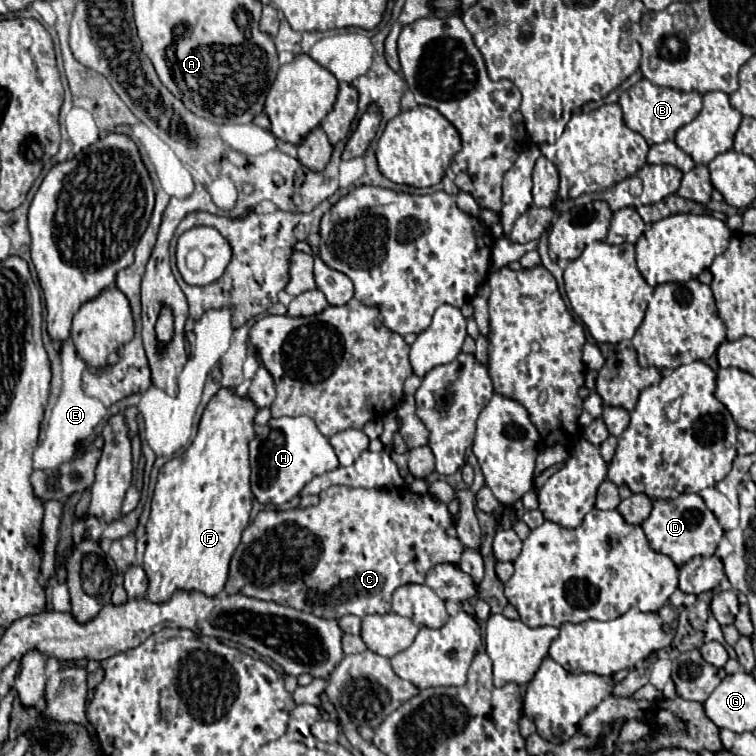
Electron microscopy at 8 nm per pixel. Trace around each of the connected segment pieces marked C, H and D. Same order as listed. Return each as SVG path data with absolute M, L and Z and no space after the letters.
M329 486L319 494L319 504L309 506L309 508L293 508L293 510L263 510L257 514L257 518L245 528L241 544L237 546L233 558L231 558L231 568L229 568L229 580L225 584L227 594L243 594L257 598L257 600L273 600L281 606L289 606L301 612L315 614L319 618L341 618L345 614L355 614L355 616L367 616L367 614L387 614L391 612L391 596L393 592L403 586L403 584L423 584L425 574L437 566L437 564L459 564L465 546L459 542L459 538L449 536L447 530L457 524L457 514L451 514L447 504L437 500L431 494L415 494L409 488L349 488L349 486Z
M307 416L297 418L271 418L267 426L257 428L257 436L249 442L251 452L251 492L261 504L281 506L295 498L301 488L315 476L331 472L339 466L339 460L329 440L319 432L315 422Z
M681 494L671 502L655 500L653 512L641 524L641 528L651 548L669 556L677 566L695 556L713 556L719 540L723 538L723 528L717 524L717 518L713 516L713 512L709 512L709 508L705 508L705 502L697 494Z

